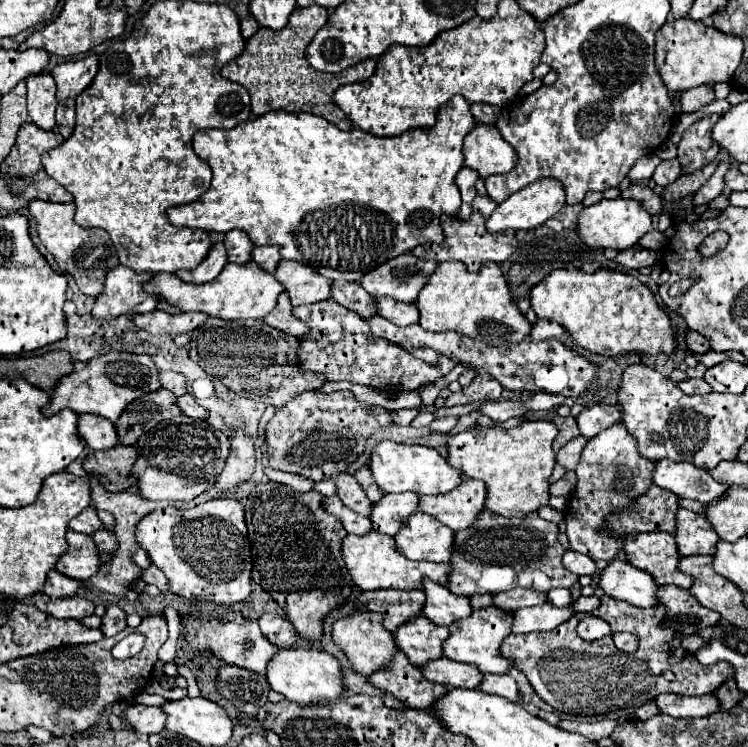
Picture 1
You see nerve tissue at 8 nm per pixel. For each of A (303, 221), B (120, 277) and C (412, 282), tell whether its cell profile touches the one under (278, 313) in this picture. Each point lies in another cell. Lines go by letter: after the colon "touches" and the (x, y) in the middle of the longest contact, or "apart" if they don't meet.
A: apart
B: apart
C: apart

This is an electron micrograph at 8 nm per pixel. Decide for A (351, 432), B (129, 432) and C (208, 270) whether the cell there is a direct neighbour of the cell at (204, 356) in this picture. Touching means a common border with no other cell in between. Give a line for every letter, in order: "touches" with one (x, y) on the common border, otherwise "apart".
A: touches (295, 397)
B: apart
C: apart

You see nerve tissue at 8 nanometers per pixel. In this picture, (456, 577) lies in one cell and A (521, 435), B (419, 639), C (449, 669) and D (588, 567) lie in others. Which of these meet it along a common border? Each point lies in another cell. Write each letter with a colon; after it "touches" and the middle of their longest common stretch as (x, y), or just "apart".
A: touches (510, 516)
B: apart
C: apart
D: touches (565, 567)

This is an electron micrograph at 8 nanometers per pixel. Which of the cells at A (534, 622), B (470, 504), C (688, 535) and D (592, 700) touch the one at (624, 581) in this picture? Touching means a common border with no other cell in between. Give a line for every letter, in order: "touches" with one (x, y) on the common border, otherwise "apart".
A: apart
B: apart
C: apart
D: touches (629, 602)

